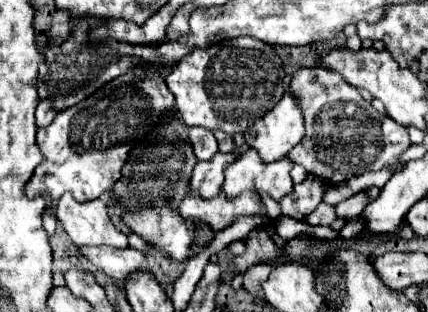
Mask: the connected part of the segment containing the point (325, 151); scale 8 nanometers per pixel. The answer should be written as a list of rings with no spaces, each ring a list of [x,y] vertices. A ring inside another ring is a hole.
[[[306,67],[294,75],[290,89],[300,99],[306,135],[288,157],[326,183],[338,185],[366,171],[378,171],[384,167],[392,169],[398,165],[400,155],[410,147],[406,127],[400,127],[394,119],[378,113],[362,99],[358,89],[344,83],[338,73],[322,67]],[[338,109],[344,109],[348,117],[336,117]]]

